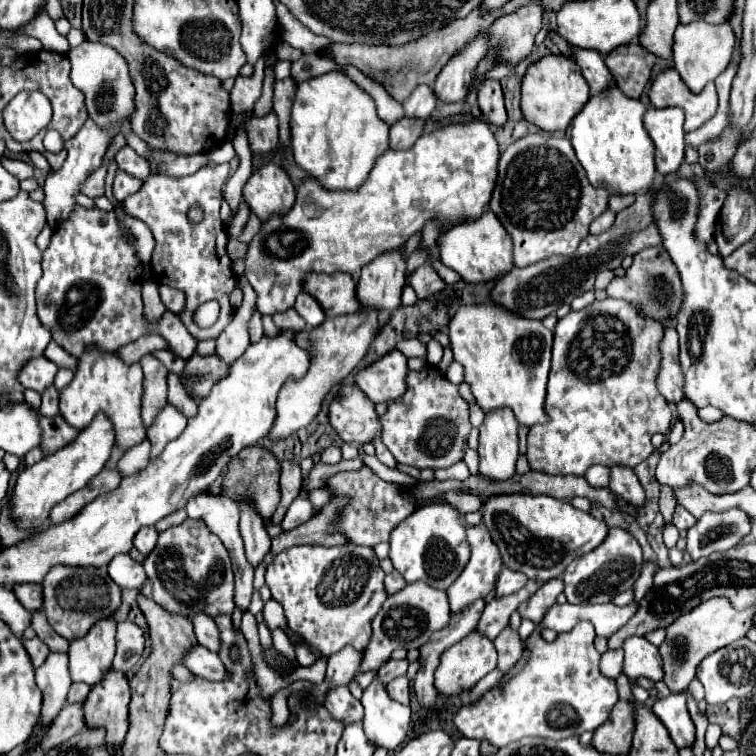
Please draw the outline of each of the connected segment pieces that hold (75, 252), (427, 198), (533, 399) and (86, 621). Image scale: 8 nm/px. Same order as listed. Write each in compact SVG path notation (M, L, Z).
M76 205L76 211L54 229L50 245L42 251L44 275L36 287L42 325L52 333L52 339L74 357L82 355L86 343L96 343L104 351L118 351L144 333L162 335L178 357L192 357L198 341L184 329L176 313L164 311L160 323L148 323L144 319L138 267L136 249L124 237L116 211Z
M482 121L446 125L432 133L424 133L410 149L388 149L376 159L368 179L356 191L328 191L320 187L312 177L306 177L296 187L296 203L284 215L272 215L262 223L260 231L246 247L246 279L258 293L258 311L274 315L292 307L296 295L302 291L308 273L360 273L364 265L382 253L400 249L416 231L424 227L428 219L438 217L442 223L456 219L476 219L490 203L494 179L498 175L498 143Z
M494 301L472 303L458 307L456 315L452 315L448 337L454 359L464 367L466 383L482 411L510 407L518 423L526 427L548 421L544 399L554 333L546 329L542 321L524 319Z
M58 565L44 577L42 589L44 589L42 611L46 613L48 623L52 625L52 629L56 629L58 635L62 635L68 641L84 637L96 621L112 617L122 603L120 587L112 583L106 571L100 571L94 567L84 569L84 567Z

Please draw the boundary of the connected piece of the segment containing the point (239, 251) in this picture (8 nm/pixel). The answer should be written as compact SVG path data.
M230 239L227 244L227 253L232 261L242 259L244 257L244 243L240 243L238 239Z

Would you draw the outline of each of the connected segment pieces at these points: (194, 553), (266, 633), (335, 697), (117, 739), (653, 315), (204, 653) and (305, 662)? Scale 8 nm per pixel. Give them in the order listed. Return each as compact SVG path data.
M184 519L180 525L162 531L156 547L146 555L142 567L152 583L152 599L172 613L188 617L204 611L210 617L216 617L232 613L236 607L232 603L234 575L228 551L218 535L212 535L200 519Z
M262 621L258 626L259 639L262 650L273 649L273 641L271 632L265 621Z
M346 685L344 687L330 687L326 701L324 701L324 707L332 713L334 719L342 721L344 725L362 721L362 715L364 715L362 703L352 697L352 693L348 691Z
M114 669L92 687L84 701L84 723L86 727L106 729L106 745L110 753L118 749L128 731L128 703L128 679Z
M648 247L640 251L640 255L634 255L632 267L624 273L624 277L614 277L612 283L606 287L606 293L608 297L632 303L642 317L656 321L664 321L668 319L668 315L676 319L676 311L680 311L680 299L684 295L676 265L664 251L664 247Z
M200 645L190 647L190 651L186 651L182 665L188 667L194 675L200 675L208 681L222 681L224 677L228 677L224 665L220 663L220 657Z
M296 645L294 651L296 651L296 659L298 659L298 663L302 667L310 667L316 661L316 655L308 647L304 647L304 645Z

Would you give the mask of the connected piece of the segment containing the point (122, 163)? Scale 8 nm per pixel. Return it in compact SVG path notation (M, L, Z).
M122 147L118 153L116 153L116 162L118 167L124 167L130 175L136 175L138 179L148 179L148 163L144 157L140 157L134 149L130 147Z

